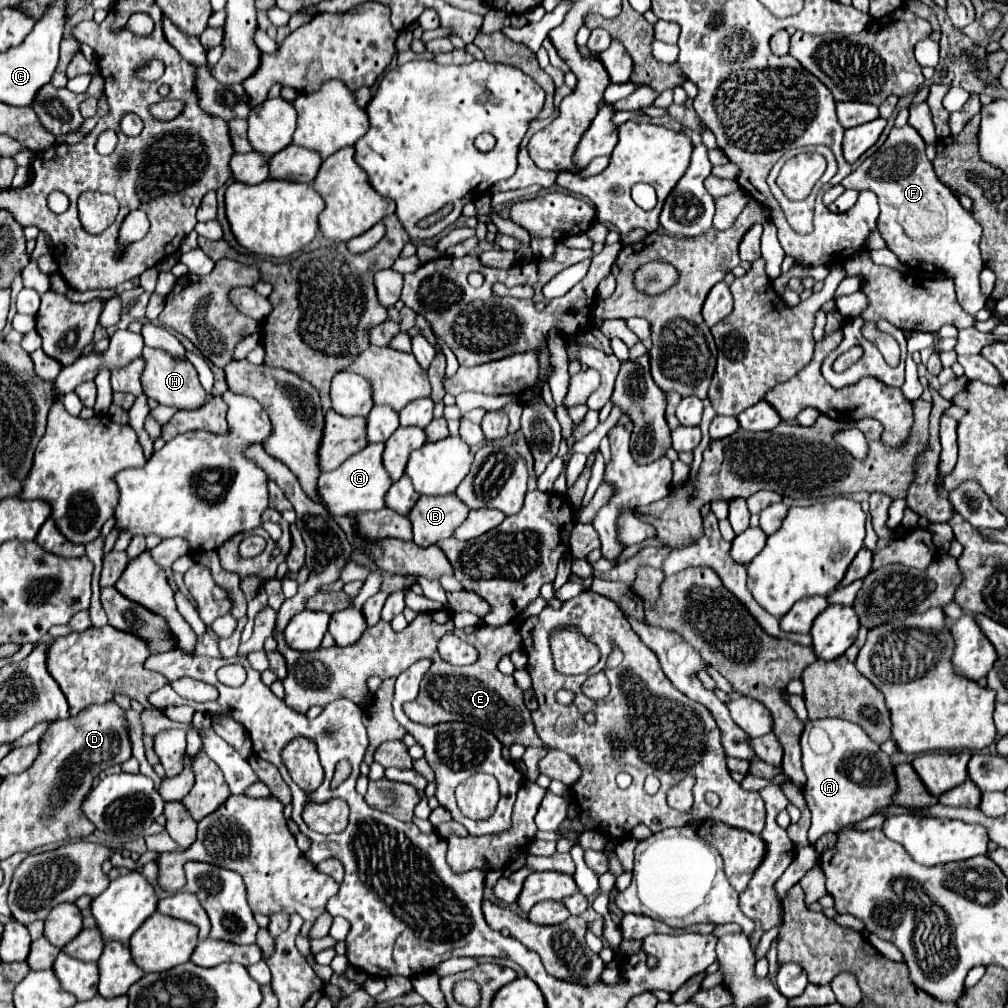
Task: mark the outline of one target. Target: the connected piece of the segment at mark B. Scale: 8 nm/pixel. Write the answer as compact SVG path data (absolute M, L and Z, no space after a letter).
M455 494L421 496L409 512L415 534L413 542L417 546L431 546L443 538L453 536L453 532L465 522L467 514L469 506Z

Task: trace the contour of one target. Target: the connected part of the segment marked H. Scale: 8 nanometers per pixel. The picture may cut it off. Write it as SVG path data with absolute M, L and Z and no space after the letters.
M145 346L143 358L147 360L147 366L141 376L141 382L143 382L143 392L149 398L155 398L159 404L165 404L165 406L175 406L179 410L181 408L193 410L207 400L207 394L197 378L197 370L193 368L191 362L181 360L181 358L173 358L167 350L149 348L149 346Z

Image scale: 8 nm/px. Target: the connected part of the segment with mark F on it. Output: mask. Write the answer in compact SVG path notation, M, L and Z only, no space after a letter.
M903 126L893 128L883 142L883 146L869 156L855 172L851 172L843 182L843 186L849 186L853 190L871 190L879 196L881 216L879 216L879 232L889 244L889 250L897 254L897 258L911 270L919 272L945 272L951 274L957 286L957 301L967 314L975 316L987 302L987 296L979 288L979 272L983 270L983 258L979 252L979 240L981 240L981 226L971 218L971 214L959 204L957 196L951 194L949 188L945 188L931 162L925 156L925 142L917 134L915 128Z

